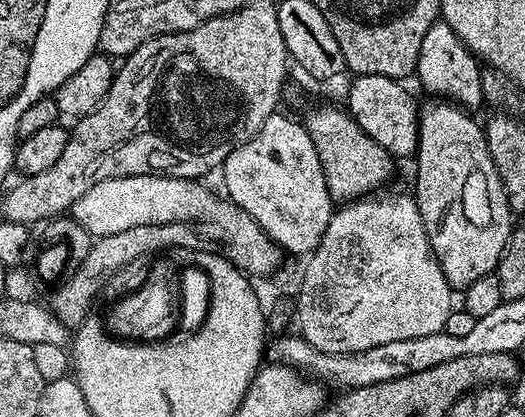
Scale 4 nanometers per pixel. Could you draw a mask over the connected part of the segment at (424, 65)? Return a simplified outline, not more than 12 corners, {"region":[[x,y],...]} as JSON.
{"region":[[442,22],[421,41],[414,75],[430,95],[484,107],[480,61]]}

